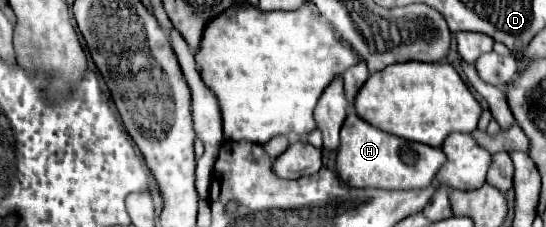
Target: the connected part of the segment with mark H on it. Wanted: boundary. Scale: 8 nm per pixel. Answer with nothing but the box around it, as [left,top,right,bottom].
[337,112,445,190]

